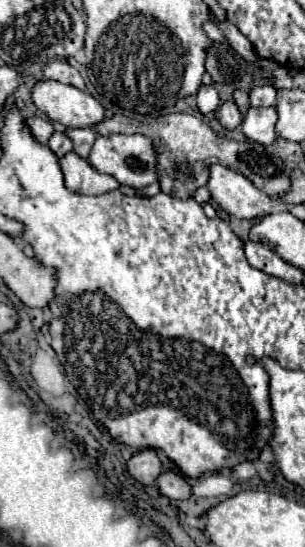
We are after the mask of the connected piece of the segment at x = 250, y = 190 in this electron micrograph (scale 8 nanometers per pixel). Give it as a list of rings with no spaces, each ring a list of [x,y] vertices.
[[[211,165],[211,177],[207,187],[213,201],[233,217],[261,219],[273,209],[271,197],[257,189],[247,177],[235,173],[225,165]]]

